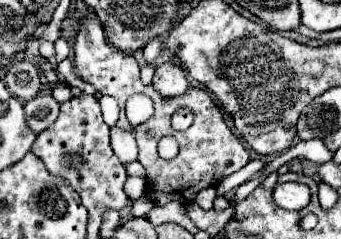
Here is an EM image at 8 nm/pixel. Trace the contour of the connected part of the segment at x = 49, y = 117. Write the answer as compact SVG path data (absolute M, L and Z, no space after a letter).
M39 94L25 104L27 126L39 134L49 128L59 116L59 102L51 94Z

